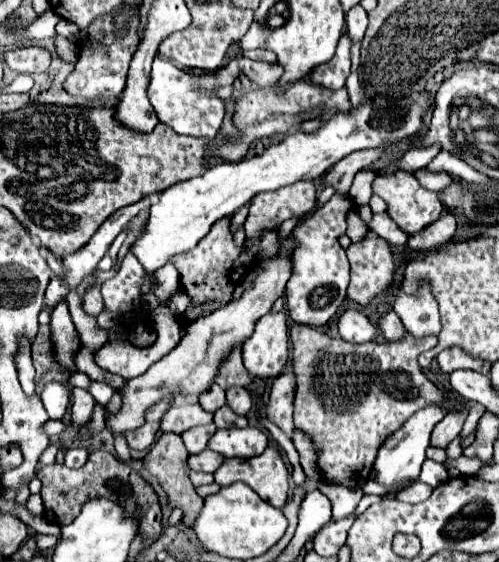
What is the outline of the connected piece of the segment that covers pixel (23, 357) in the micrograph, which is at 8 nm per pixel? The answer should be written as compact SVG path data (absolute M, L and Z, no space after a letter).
M20 341L20 353L18 353L18 359L16 359L16 365L18 365L18 371L20 371L20 385L24 389L26 395L34 395L34 377L36 377L36 371L34 371L34 365L32 365L32 357L30 357L30 345L28 341Z

